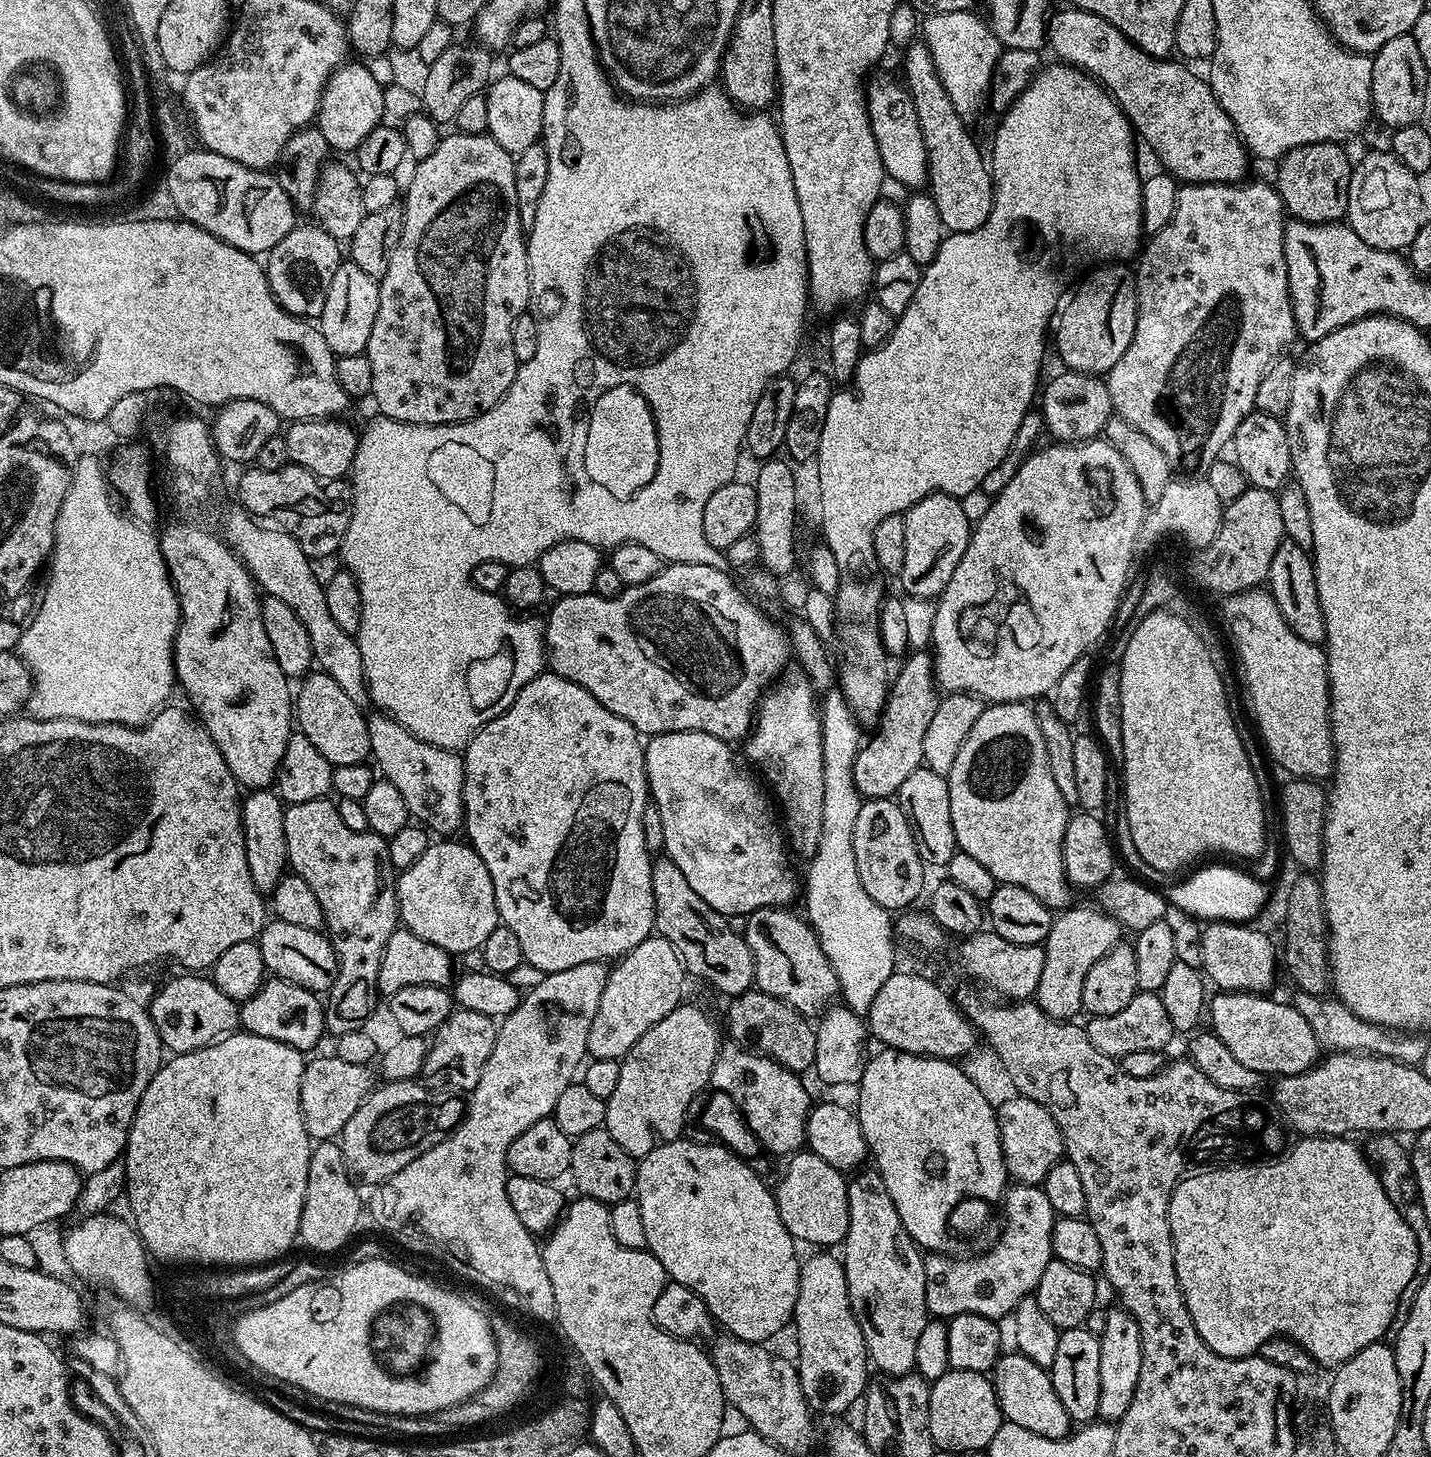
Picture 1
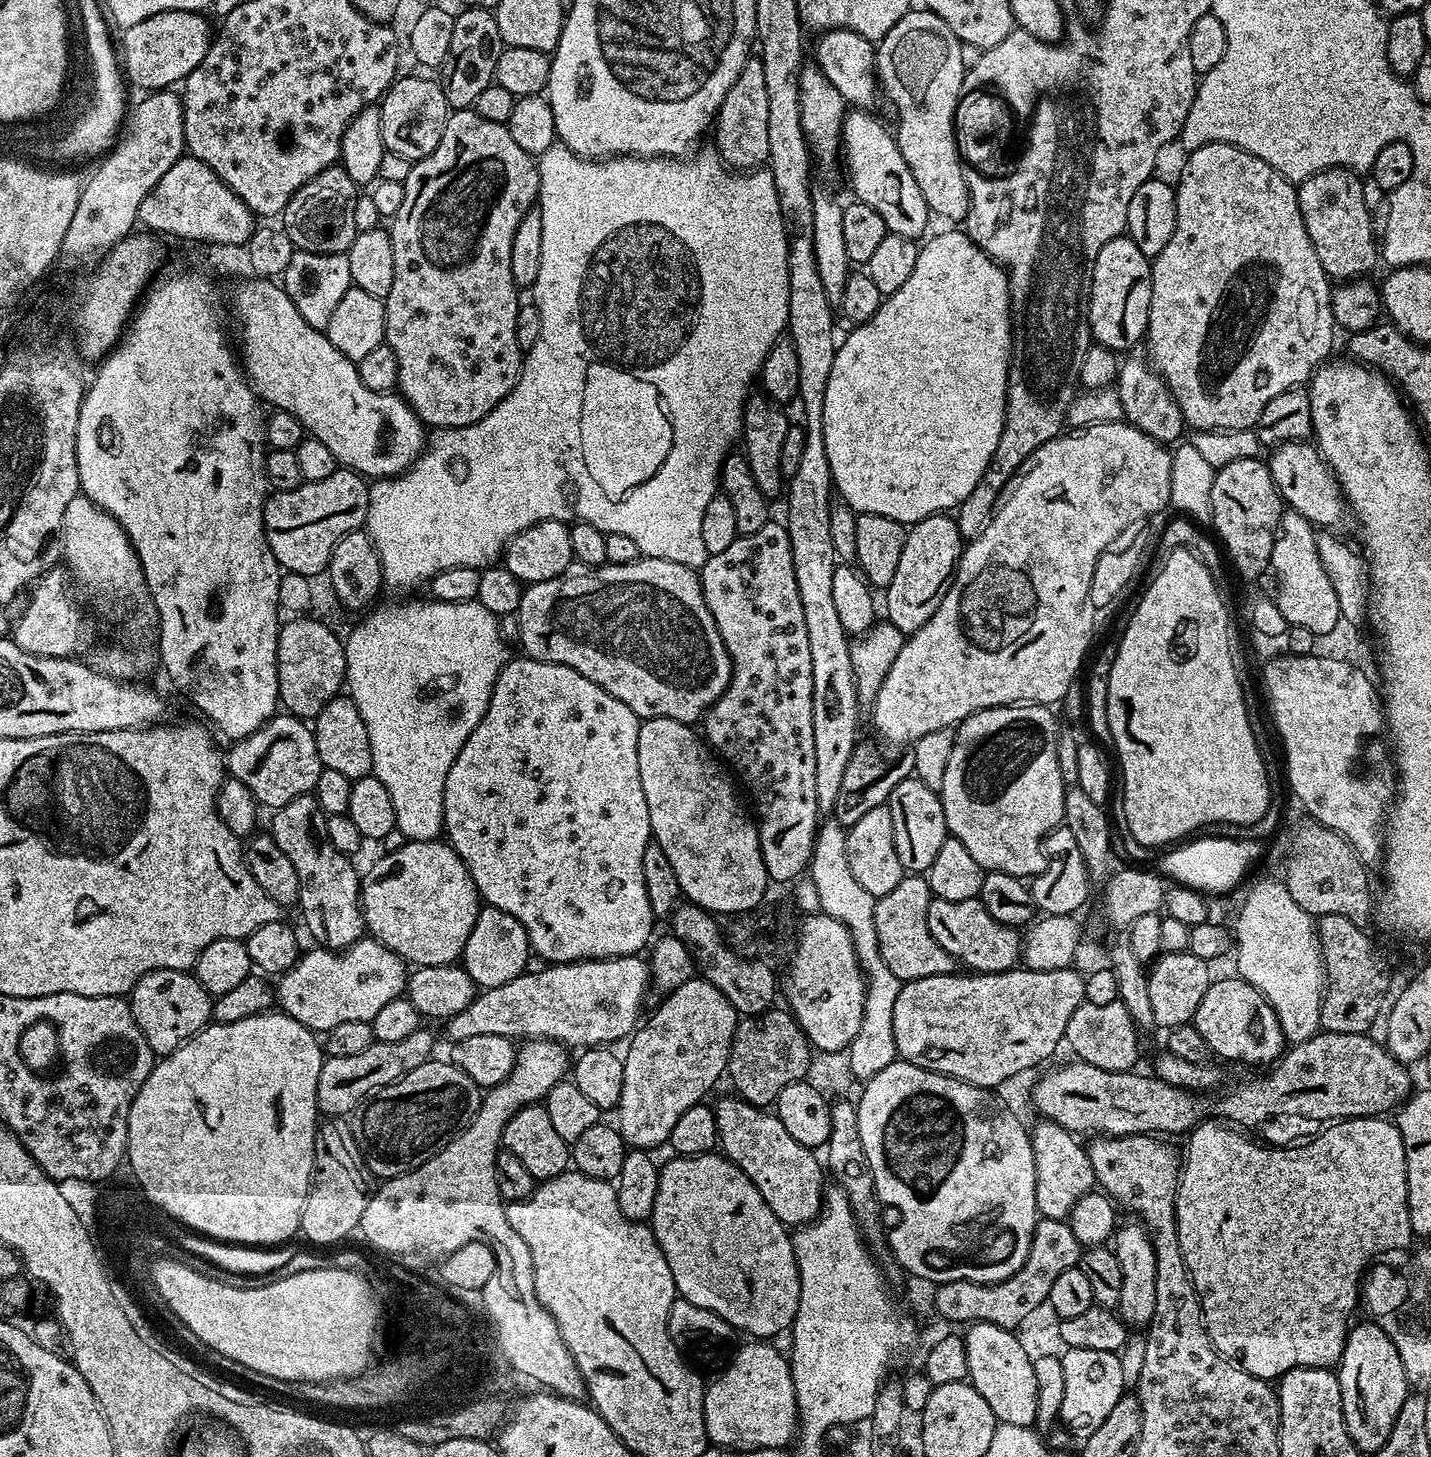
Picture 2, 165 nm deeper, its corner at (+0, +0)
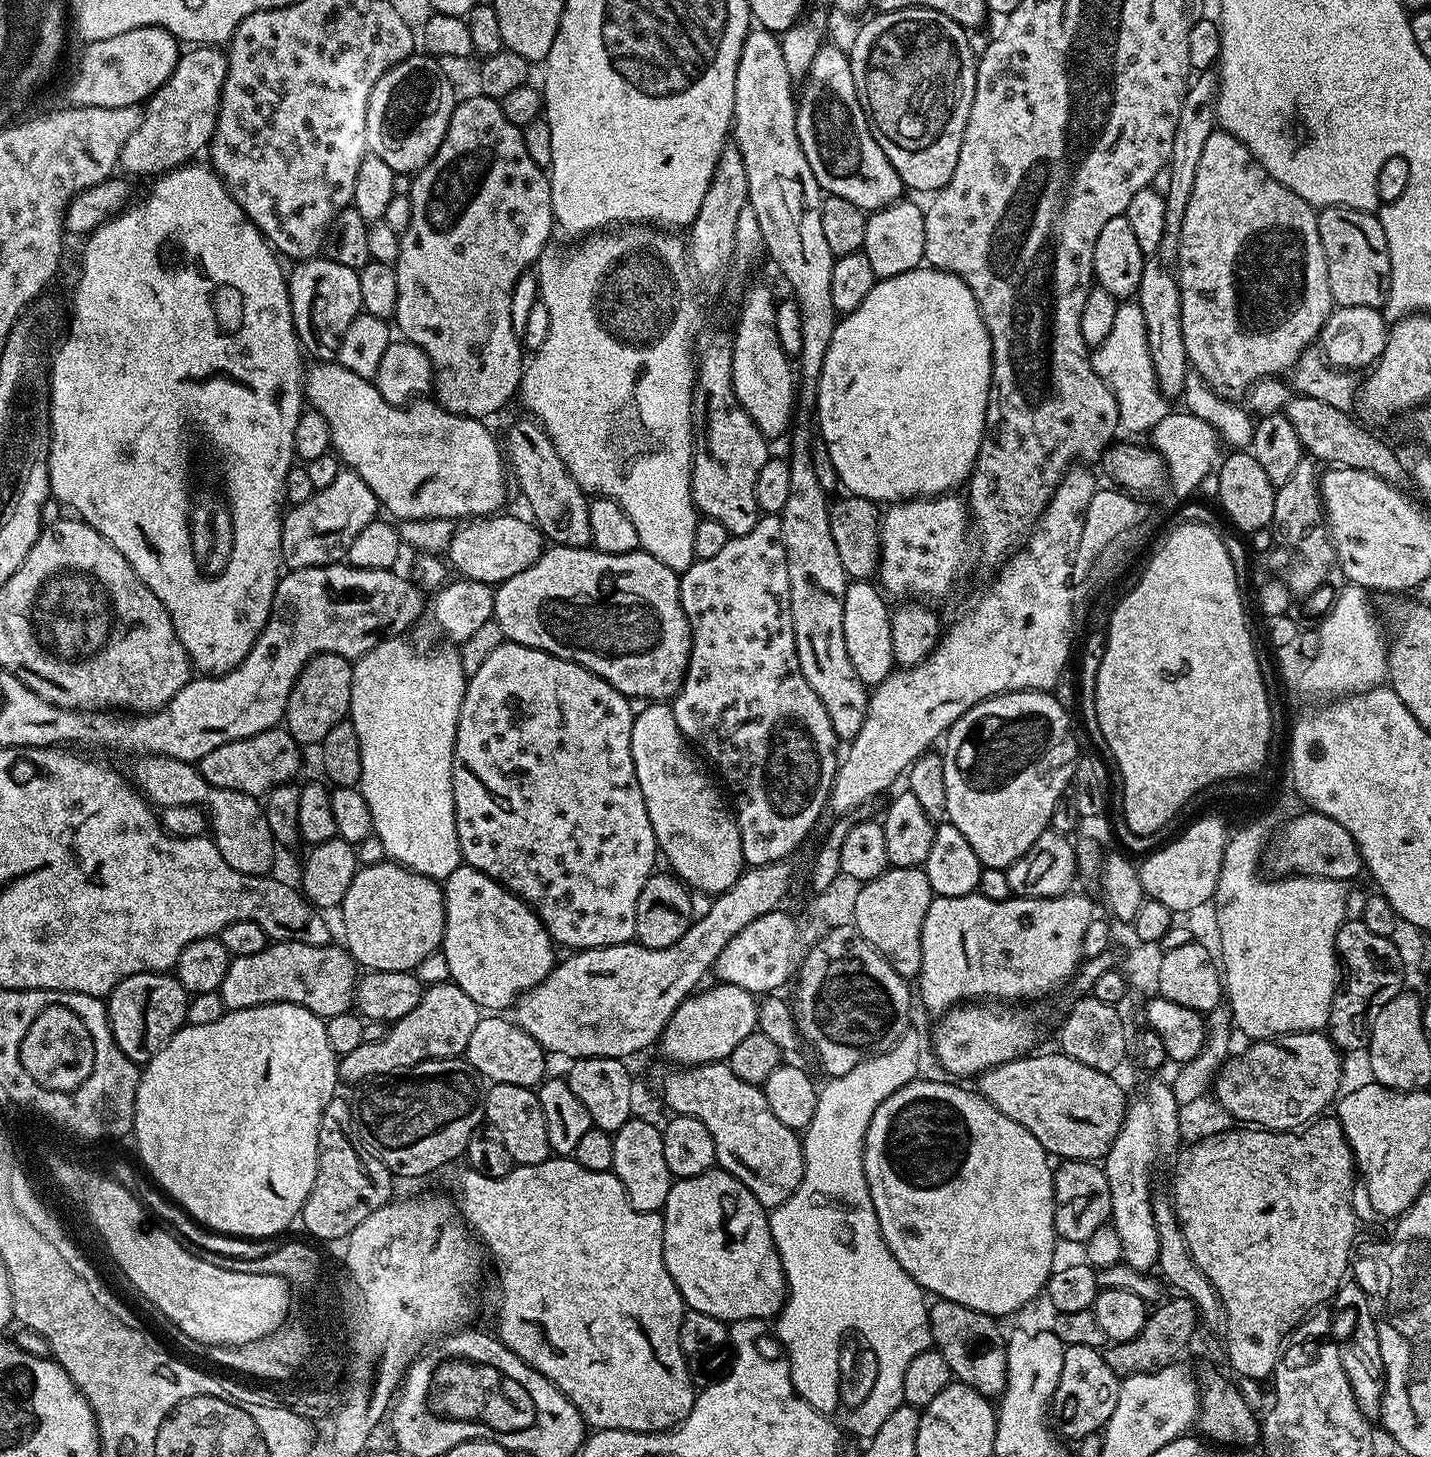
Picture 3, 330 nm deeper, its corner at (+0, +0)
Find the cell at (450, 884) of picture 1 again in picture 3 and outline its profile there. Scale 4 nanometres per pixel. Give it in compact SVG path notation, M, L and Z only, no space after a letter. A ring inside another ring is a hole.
M387 858L381 864L357 867L350 890L346 890L344 901L340 903L338 915L344 923L343 947L361 969L370 972L411 972L428 956L437 955L444 942L446 906L441 881L431 880L429 876L403 868Z

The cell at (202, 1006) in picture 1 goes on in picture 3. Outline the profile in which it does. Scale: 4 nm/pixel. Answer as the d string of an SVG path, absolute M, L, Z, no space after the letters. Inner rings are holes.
M143 972L128 976L106 997L108 1025L114 1042L133 1060L143 1066L186 1023L190 993L180 985L175 975L162 972Z

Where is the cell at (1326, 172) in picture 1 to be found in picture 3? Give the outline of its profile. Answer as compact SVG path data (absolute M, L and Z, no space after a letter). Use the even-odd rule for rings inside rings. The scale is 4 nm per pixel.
M1323 207L1319 209L1316 221L1318 238L1322 238L1322 250L1326 254L1333 305L1336 308L1368 306L1383 309L1392 281L1390 250L1386 246L1383 219L1371 212Z

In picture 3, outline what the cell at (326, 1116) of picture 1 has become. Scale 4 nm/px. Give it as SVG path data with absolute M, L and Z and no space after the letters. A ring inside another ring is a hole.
M445 982L427 985L421 991L418 1006L414 1006L410 1014L395 1021L381 1040L366 1041L358 1046L358 1050L339 1057L339 1079L356 1086L373 1078L407 1073L427 1060L463 1057L470 1042L470 1034L474 1034L474 1026L478 1026L481 1015L482 1009L476 1005L474 998L470 998L470 994L466 994L466 990L457 984Z

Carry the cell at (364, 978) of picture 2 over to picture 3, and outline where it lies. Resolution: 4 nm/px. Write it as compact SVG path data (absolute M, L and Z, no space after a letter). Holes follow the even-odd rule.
M282 940L269 943L258 954L231 957L218 991L225 1009L233 1012L263 1004L293 1004L327 1018L353 1007L357 983L358 965L343 947L335 943L314 946Z

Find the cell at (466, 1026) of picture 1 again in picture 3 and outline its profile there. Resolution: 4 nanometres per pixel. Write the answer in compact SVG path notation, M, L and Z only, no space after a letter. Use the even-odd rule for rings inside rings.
M481 1015L478 1026L474 1026L474 1034L470 1034L464 1056L485 1081L535 1089L546 1079L546 1051L526 1030L520 1028L514 1019L504 1016L507 1015Z

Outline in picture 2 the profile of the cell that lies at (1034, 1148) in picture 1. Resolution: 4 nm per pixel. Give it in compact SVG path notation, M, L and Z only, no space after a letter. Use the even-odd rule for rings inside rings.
M1041 1119L1039 1123L1030 1132L1036 1171L1036 1211L1046 1220L1067 1220L1076 1203L1097 1187L1094 1168L1090 1166L1087 1147L1073 1133L1053 1120Z

